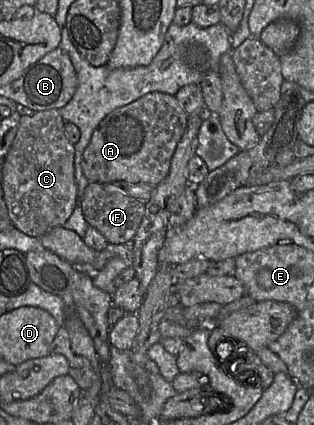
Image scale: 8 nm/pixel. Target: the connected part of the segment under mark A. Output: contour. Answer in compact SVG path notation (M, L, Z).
M150 92L115 109L94 130L81 167L89 183L124 181L158 186L169 174L171 161L188 125L189 115L175 95Z

